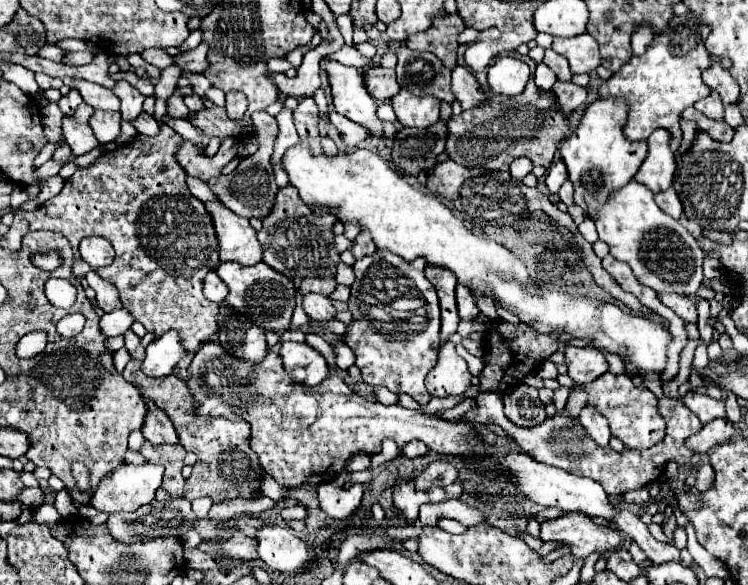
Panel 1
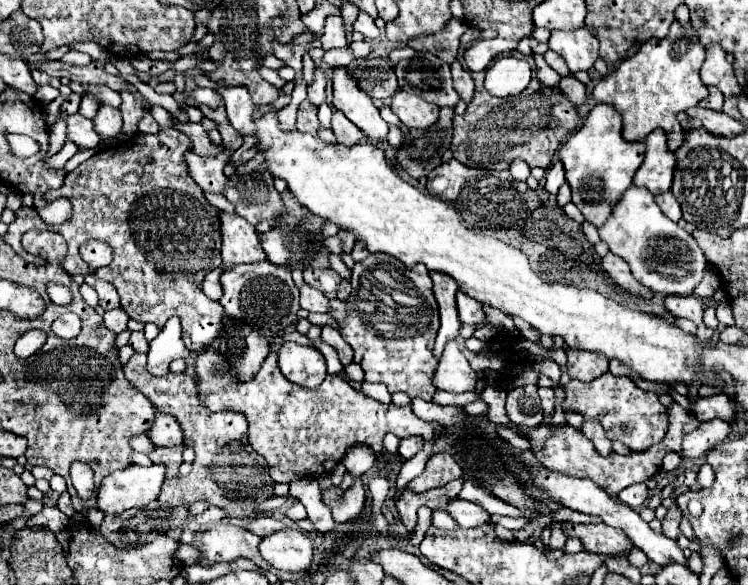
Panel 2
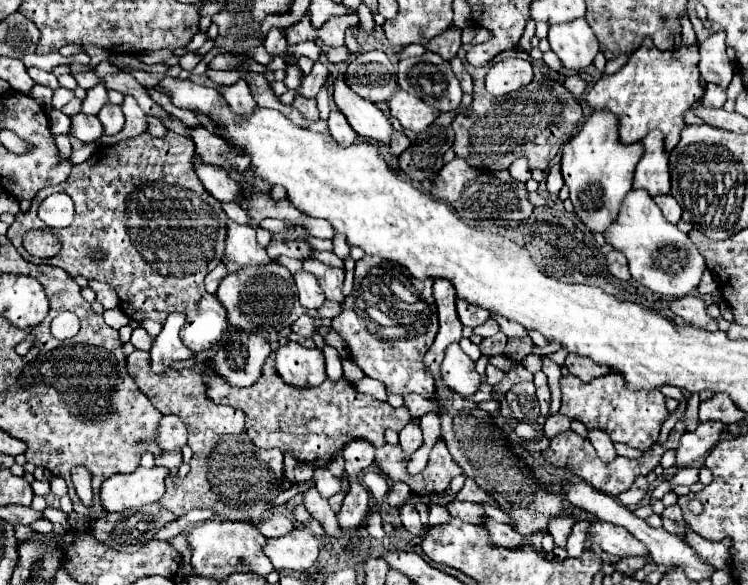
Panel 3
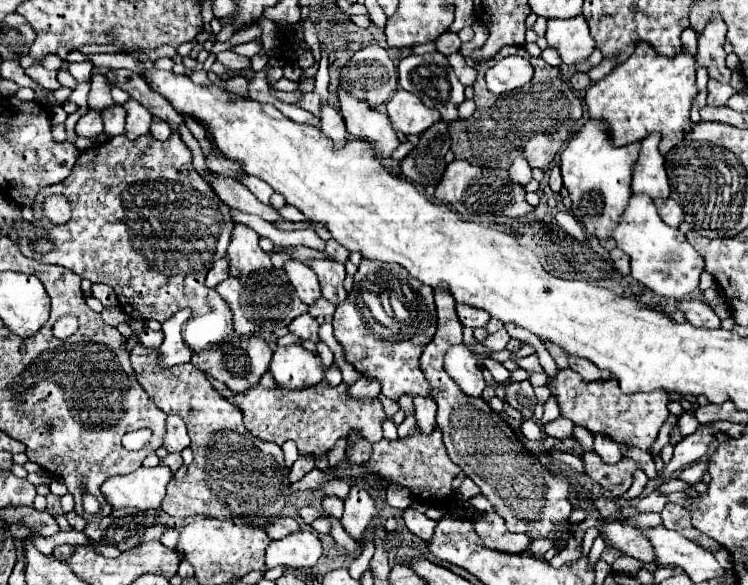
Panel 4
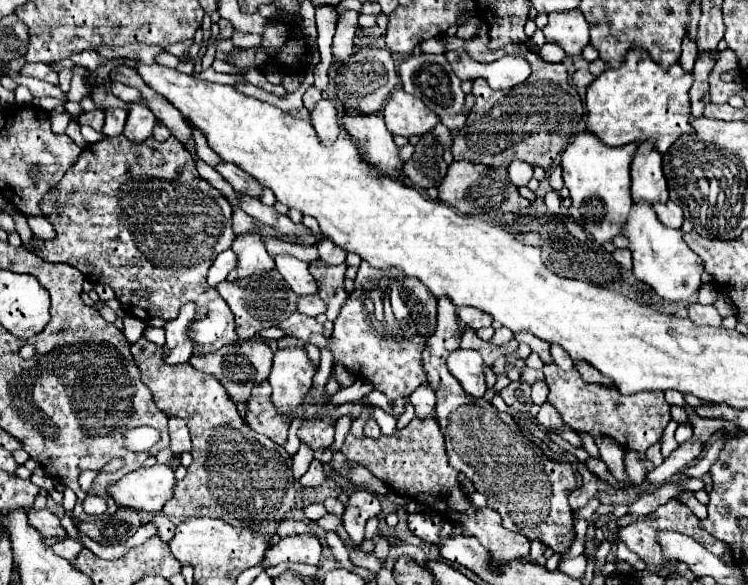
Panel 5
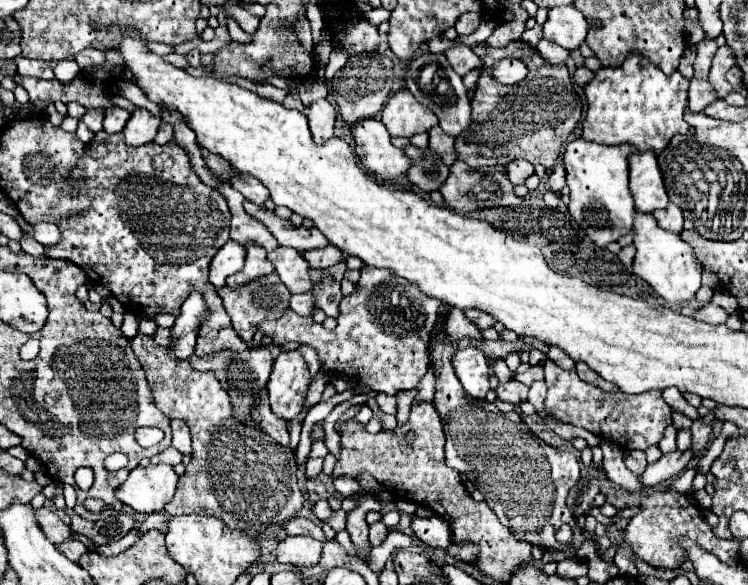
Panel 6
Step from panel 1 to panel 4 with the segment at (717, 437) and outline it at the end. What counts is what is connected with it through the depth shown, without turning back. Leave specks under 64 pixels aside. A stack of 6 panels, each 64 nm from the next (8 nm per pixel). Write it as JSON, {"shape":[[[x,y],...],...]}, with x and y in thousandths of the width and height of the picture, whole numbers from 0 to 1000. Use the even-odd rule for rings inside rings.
{"shape":[[[936,728],[928,742],[912,749],[901,766],[898,790],[888,797],[885,810],[901,810],[901,807],[909,807],[912,797],[933,790],[939,779],[944,779],[952,752],[955,752],[955,738],[949,728]]]}

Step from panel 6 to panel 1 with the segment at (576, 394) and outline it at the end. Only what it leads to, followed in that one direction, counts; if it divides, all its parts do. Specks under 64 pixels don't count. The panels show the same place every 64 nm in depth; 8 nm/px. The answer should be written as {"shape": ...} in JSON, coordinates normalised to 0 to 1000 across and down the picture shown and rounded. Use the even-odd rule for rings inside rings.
{"shape":[[[810,636],[799,650],[789,653],[781,660],[786,670],[789,687],[799,697],[802,708],[807,708],[816,721],[816,735],[821,745],[826,745],[837,766],[869,766],[888,752],[890,742],[890,721],[880,708],[880,680],[864,663],[864,660],[850,660],[842,643],[837,639],[818,639]]]}

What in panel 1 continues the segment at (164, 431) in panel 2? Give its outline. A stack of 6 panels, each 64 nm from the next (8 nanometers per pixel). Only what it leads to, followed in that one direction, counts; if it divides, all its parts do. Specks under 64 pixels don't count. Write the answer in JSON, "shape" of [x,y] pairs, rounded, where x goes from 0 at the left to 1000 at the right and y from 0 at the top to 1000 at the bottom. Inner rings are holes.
{"shape":[[[195,684],[195,697],[198,711],[193,715],[193,732],[190,732],[193,749],[203,759],[238,759],[238,742],[225,711],[214,704],[214,697],[203,691],[203,684]]]}

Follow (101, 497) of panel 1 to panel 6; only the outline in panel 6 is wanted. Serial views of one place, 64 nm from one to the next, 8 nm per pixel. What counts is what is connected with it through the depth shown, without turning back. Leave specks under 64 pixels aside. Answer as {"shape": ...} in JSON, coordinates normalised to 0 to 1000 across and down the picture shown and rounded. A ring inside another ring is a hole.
{"shape":[[[225,793],[182,797],[171,821],[155,834],[155,851],[182,875],[217,875],[219,862],[233,851],[238,814]]]}

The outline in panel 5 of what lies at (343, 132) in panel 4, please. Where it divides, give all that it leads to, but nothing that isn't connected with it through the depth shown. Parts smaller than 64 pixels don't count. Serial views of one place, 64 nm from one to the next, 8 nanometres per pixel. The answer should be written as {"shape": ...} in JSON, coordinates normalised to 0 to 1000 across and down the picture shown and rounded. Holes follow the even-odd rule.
{"shape":[[[430,171],[420,188],[417,188],[417,215],[425,229],[425,236],[433,246],[444,246],[449,243],[452,229],[455,229],[455,212],[452,212],[452,198],[449,198],[449,185],[441,171]]]}

